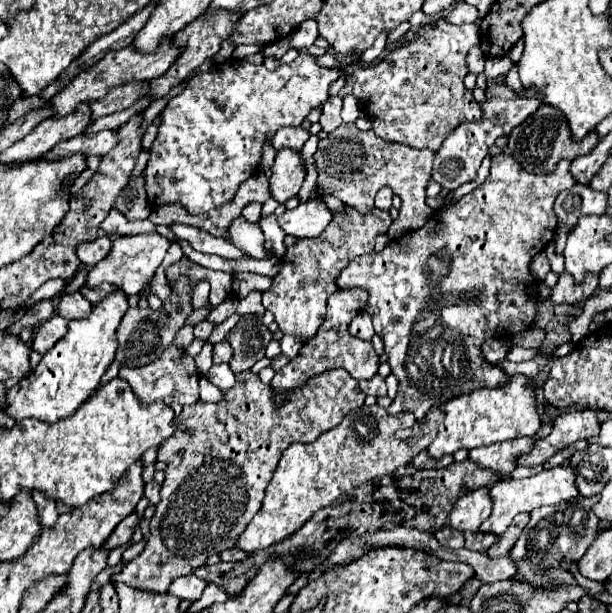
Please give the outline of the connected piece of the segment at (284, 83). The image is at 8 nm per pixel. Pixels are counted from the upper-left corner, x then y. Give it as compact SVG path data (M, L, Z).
M302 53L292 63L282 63L274 71L268 71L264 65L228 59L224 63L214 63L208 71L196 75L162 111L162 125L146 165L146 193L150 205L160 207L166 203L182 203L188 213L198 215L232 201L240 183L260 169L264 137L272 137L276 129L284 125L300 125L312 107L318 107L328 99L328 89L340 75L340 67L320 67L314 55Z

